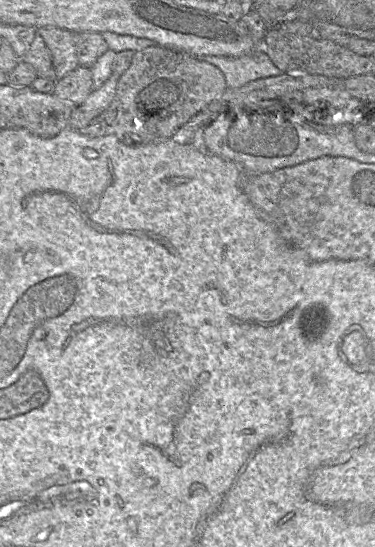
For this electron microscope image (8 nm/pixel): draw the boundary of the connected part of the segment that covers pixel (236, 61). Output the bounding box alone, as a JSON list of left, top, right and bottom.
[198,50,283,88]

